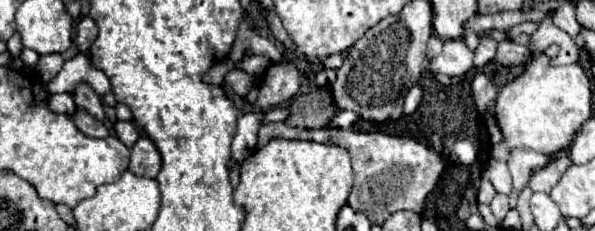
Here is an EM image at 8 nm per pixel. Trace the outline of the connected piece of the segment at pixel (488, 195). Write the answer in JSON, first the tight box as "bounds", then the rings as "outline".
{"bounds":[478,180,496,204],"outline":[[[482,180],[482,184],[480,184],[480,190],[478,190],[478,202],[490,204],[494,196],[496,196],[496,190],[494,190],[494,186],[492,186],[488,180]]]}

